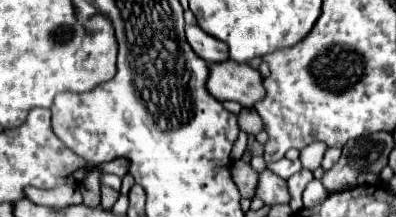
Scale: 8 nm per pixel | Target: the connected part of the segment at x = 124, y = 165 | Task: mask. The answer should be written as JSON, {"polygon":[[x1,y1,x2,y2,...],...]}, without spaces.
{"polygon":[[114,159,114,161,102,163,100,165,100,171,102,173,114,173,118,177,124,177,128,173,128,159]]}

